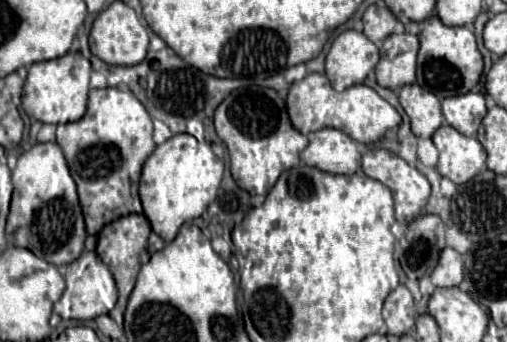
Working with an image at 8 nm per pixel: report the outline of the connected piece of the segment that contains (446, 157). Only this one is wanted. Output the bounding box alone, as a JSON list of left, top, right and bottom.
[431,125,485,183]

